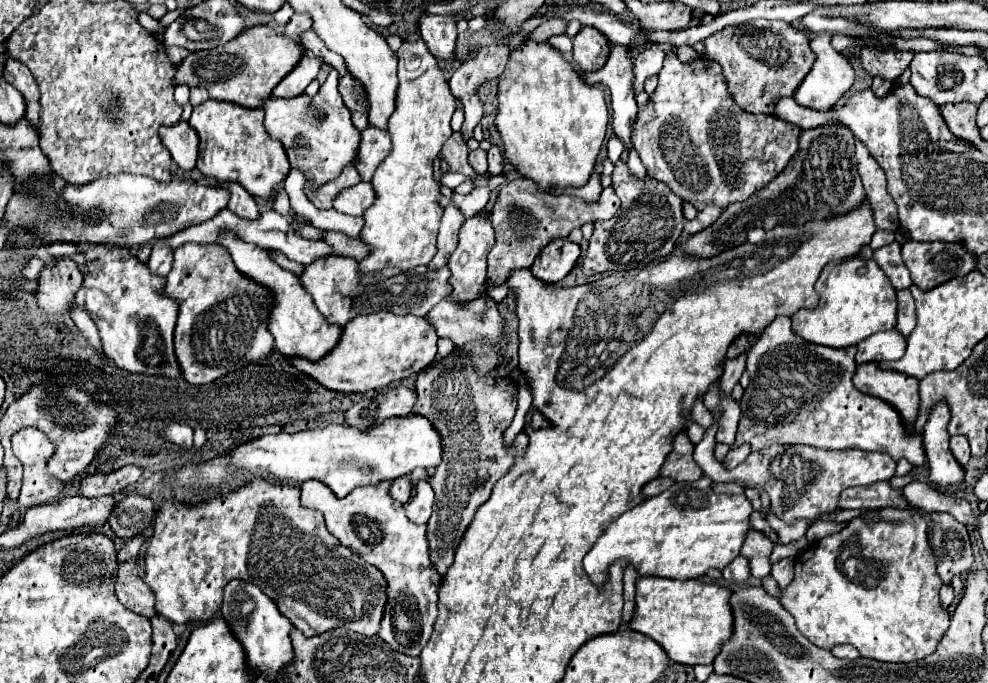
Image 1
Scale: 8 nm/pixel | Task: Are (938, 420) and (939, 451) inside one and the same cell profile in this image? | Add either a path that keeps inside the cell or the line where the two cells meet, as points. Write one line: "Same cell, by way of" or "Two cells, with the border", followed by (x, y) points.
Same cell, by way of (935, 436)

